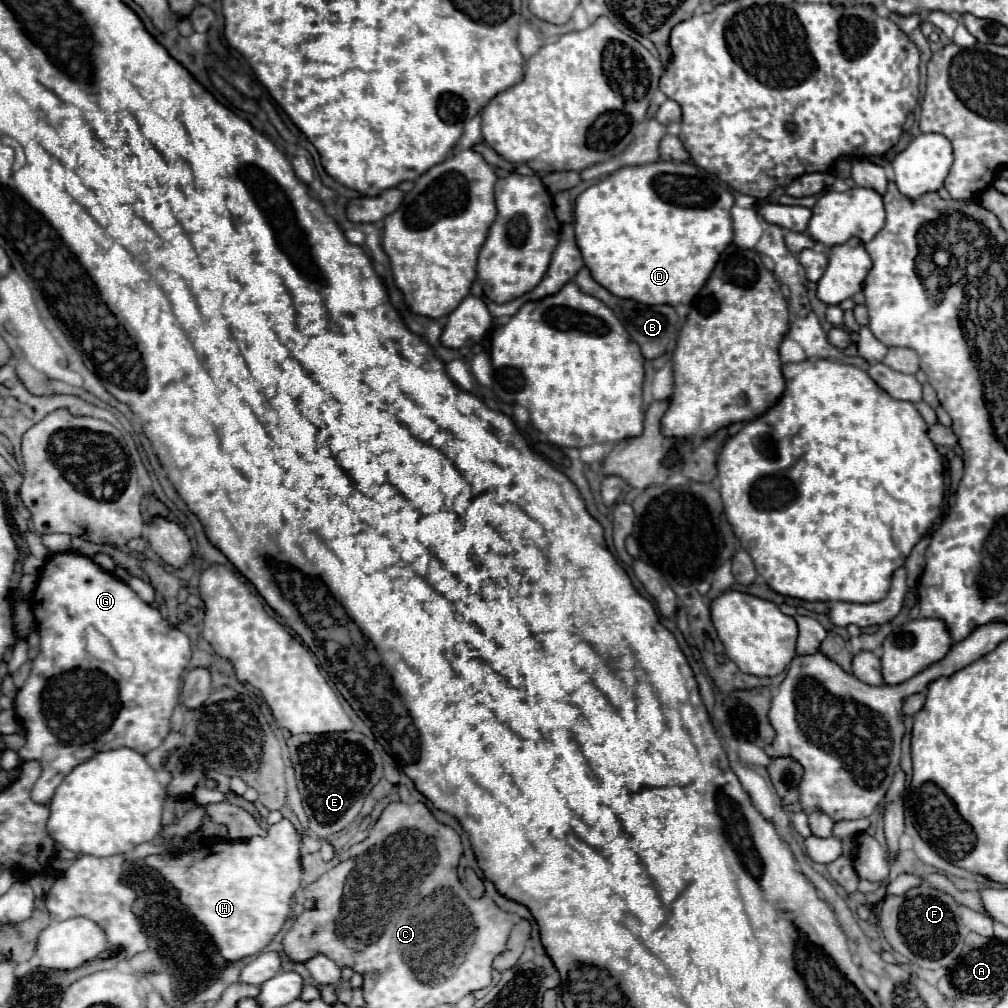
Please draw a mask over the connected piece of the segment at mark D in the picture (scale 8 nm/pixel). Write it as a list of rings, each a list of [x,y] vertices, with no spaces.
[[[653,162],[653,164],[643,164],[643,166],[619,168],[617,172],[607,176],[603,182],[587,188],[575,200],[575,238],[577,238],[577,246],[583,254],[585,266],[591,270],[593,278],[601,286],[605,286],[611,294],[617,294],[619,298],[633,298],[633,300],[643,302],[643,304],[671,304],[671,306],[689,304],[695,298],[695,294],[703,288],[703,284],[707,282],[709,274],[713,272],[715,264],[719,261],[721,254],[725,252],[725,248],[733,243],[731,208],[735,204],[735,198],[721,184],[723,182],[717,176],[705,174],[705,170],[701,170],[699,166],[687,164],[687,162]]]

